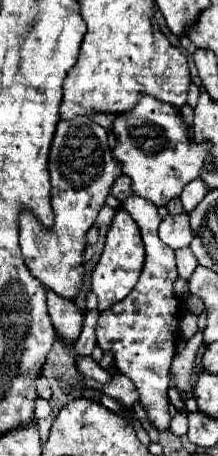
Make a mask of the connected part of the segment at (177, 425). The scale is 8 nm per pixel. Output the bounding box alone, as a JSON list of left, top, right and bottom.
[170,413,188,437]

